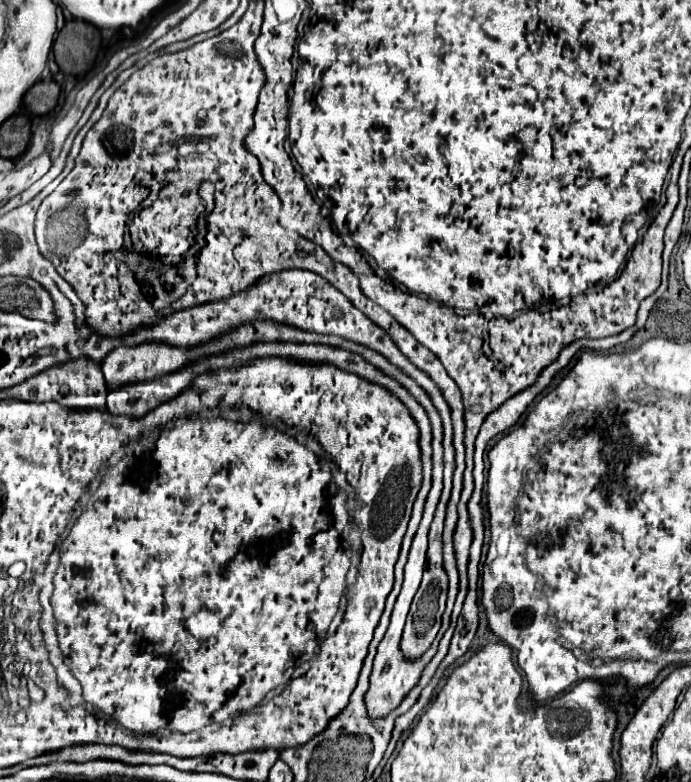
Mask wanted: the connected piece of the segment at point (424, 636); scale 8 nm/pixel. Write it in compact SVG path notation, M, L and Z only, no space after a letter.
M444 460L444 490L442 490L442 498L440 504L436 508L436 516L434 522L430 526L430 534L428 534L428 558L426 558L426 568L424 568L424 578L422 584L414 596L412 608L408 612L408 620L404 626L404 634L402 634L402 652L406 652L406 656L416 658L422 652L428 650L428 646L432 644L432 640L436 638L438 630L440 630L440 618L444 614L444 606L446 606L446 594L448 594L448 574L442 566L442 530L444 530L444 518L446 518L446 504L450 500L450 492L452 492L452 474L456 468L456 460Z

